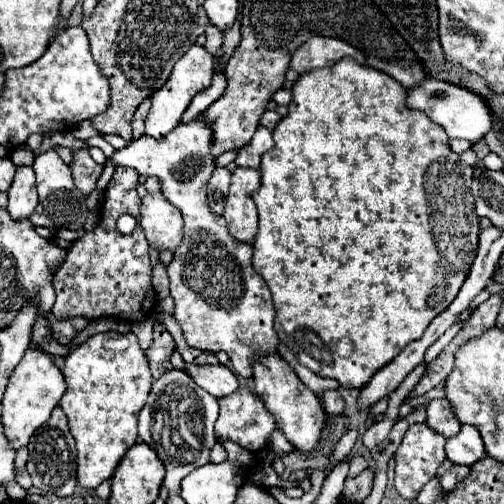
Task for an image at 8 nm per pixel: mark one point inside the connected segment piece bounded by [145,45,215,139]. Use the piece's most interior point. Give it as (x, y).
(193, 73)

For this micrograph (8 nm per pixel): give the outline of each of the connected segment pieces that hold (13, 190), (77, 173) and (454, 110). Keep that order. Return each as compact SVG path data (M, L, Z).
M17 167L17 175L7 195L9 195L7 211L15 221L27 219L33 213L39 201L37 201L37 189L35 189L35 173L31 167Z
M83 147L83 149L75 149L73 151L73 161L71 161L69 167L71 167L71 173L73 173L77 189L83 195L89 195L95 189L95 181L99 179L101 171L103 171L103 165L97 165L91 159L89 149Z
M425 79L425 83L421 83L421 87L417 87L417 91L409 91L407 105L411 109L423 111L433 123L441 125L451 139L467 139L471 143L477 143L493 127L493 113L489 109L489 101L481 99L481 95L477 95L465 87L459 87L459 85L453 85L447 81Z

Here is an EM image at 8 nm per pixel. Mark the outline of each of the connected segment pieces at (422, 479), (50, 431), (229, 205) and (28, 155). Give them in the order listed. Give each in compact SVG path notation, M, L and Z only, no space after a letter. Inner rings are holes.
M415 423L403 437L403 443L395 451L395 489L403 499L413 501L423 485L435 477L439 465L445 461L445 435L439 435L427 423Z
M57 407L49 421L35 431L35 435L29 441L29 461L27 471L33 479L33 487L41 495L57 495L57 497L69 497L75 491L77 485L77 451L75 451L75 439L69 431L69 423L61 407Z
M237 167L233 171L223 217L227 221L229 233L237 241L253 243L253 239L259 231L257 207L251 199L251 195L259 189L259 185L261 185L261 171L259 169Z
M17 147L13 153L11 153L11 161L16 166L31 166L33 164L33 159L35 159L35 155L33 155L33 151L29 149L29 147Z

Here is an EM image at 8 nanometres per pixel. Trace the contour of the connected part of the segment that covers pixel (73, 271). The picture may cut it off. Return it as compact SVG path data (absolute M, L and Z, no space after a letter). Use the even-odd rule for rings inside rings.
M117 166L103 199L103 211L99 225L75 241L69 249L65 263L57 269L53 287L57 291L57 301L51 309L55 319L99 319L113 317L127 323L139 323L153 315L155 311L155 291L151 285L151 261L149 243L141 226L141 198L137 195L139 174L135 169ZM129 213L138 224L129 235L117 231L117 217Z

